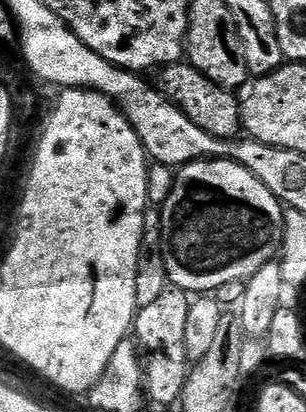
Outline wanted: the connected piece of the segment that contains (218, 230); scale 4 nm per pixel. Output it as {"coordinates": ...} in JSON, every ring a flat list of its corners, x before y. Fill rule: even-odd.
{"coordinates":[[207,159,181,166,174,173,171,193,160,206,162,215,162,250,164,263,170,276,170,285,185,289,191,295,210,295,224,283,233,280,248,281,264,263,275,260,282,248,284,206,281,201,235,161]]}

